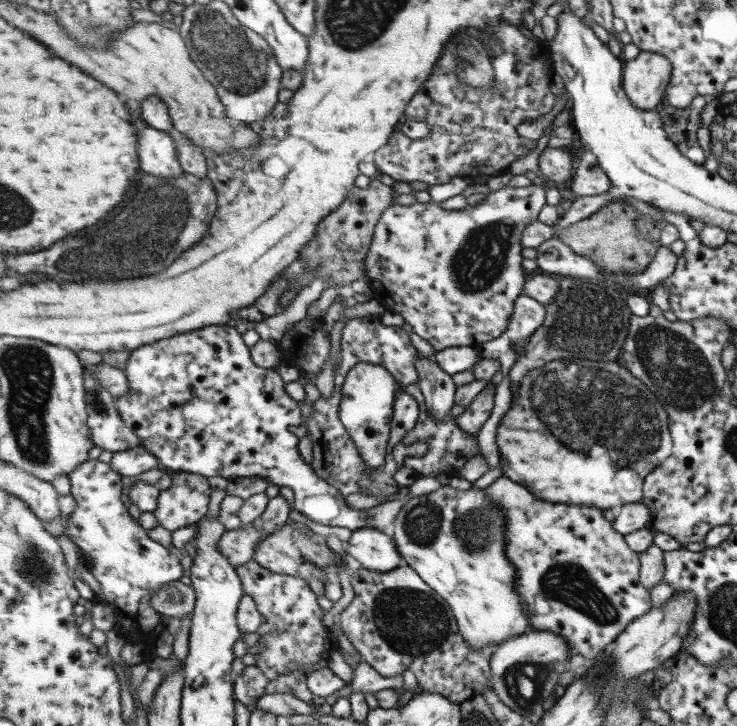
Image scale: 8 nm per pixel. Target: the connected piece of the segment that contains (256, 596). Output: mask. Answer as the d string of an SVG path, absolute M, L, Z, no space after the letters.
M253 560L239 565L237 570L242 578L243 589L253 598L263 615L263 624L257 632L261 637L259 644L262 652L255 654L255 665L263 669L269 681L293 669L305 673L302 669L304 665L328 659L330 650L325 650L325 637L330 630L323 626L326 611L319 606L318 594L309 585L309 580L273 572Z

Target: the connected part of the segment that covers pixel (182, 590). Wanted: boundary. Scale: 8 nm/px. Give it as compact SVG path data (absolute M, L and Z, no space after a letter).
M175 581L171 585L163 586L159 592L155 592L151 596L151 605L163 615L185 618L195 610L196 590L192 585Z

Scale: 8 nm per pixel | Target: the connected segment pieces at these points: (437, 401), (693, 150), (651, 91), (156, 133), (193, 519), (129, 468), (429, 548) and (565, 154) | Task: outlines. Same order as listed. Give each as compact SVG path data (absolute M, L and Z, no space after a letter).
M418 353L417 367L420 382L418 386L422 389L426 399L427 407L430 414L436 420L446 418L451 412L451 408L455 406L455 398L457 398L457 384L453 380L452 374L449 374L441 368L434 355L425 356Z
M698 96L693 99L690 107L677 108L667 105L660 111L667 134L695 166L703 165L704 161L703 150L697 142L696 130L701 126L702 110L709 99L706 96Z
M640 51L635 59L625 63L622 83L635 106L655 110L666 96L673 72L673 64L665 54Z
M145 128L141 134L139 156L143 160L143 170L159 178L179 178L186 170L179 161L175 137L168 131Z
M187 472L173 474L172 486L160 492L158 510L154 513L157 524L171 532L196 524L209 512L211 491L208 477Z
M140 445L137 448L116 452L110 465L122 476L137 476L151 468L157 468L158 463L159 458L151 450Z
M443 485L443 487L431 494L407 500L405 507L401 508L401 512L399 512L399 516L397 516L395 522L396 532L394 539L397 547L399 547L399 553L401 553L401 556L409 566L418 571L421 578L431 586L434 592L442 596L449 603L450 608L458 619L459 631L461 631L463 639L471 644L473 650L482 650L485 648L496 650L497 646L507 643L511 638L537 631L537 628L531 625L531 619L529 619L529 613L527 613L527 607L525 607L525 599L519 595L519 591L517 590L517 565L507 557L507 517L501 511L501 507L486 494L486 490L487 488L483 490L453 491L452 486Z
M548 146L539 155L539 170L541 173L556 182L567 182L574 178L576 165L569 149L549 148Z

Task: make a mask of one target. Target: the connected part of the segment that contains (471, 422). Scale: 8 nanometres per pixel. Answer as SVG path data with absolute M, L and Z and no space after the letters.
M489 382L476 396L474 401L465 409L465 412L458 417L460 428L465 430L468 434L476 436L476 439L478 439L480 431L489 421L493 413L495 395L496 386L493 382Z

